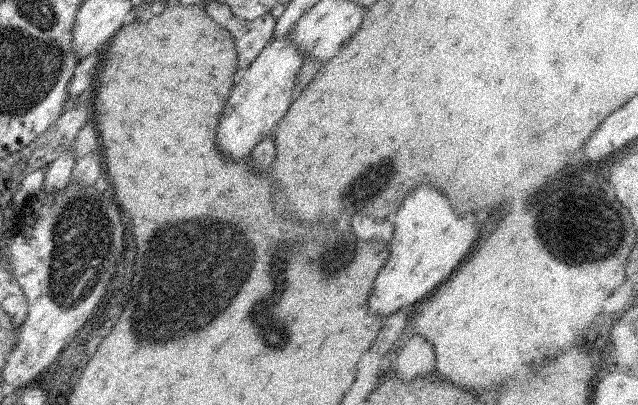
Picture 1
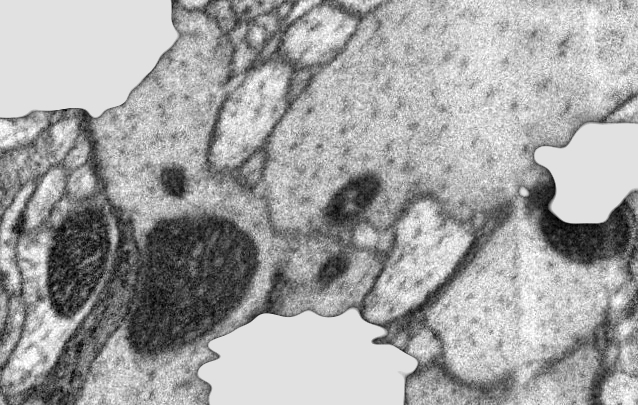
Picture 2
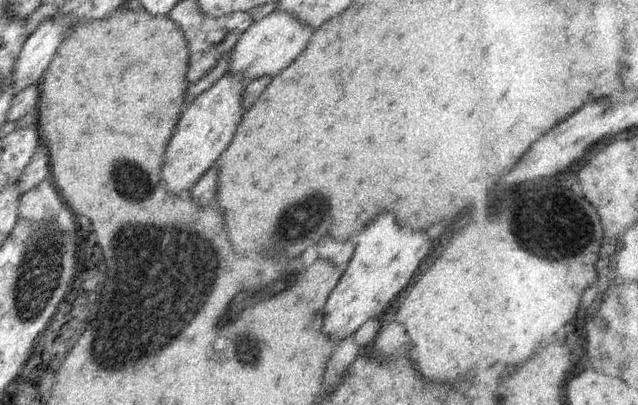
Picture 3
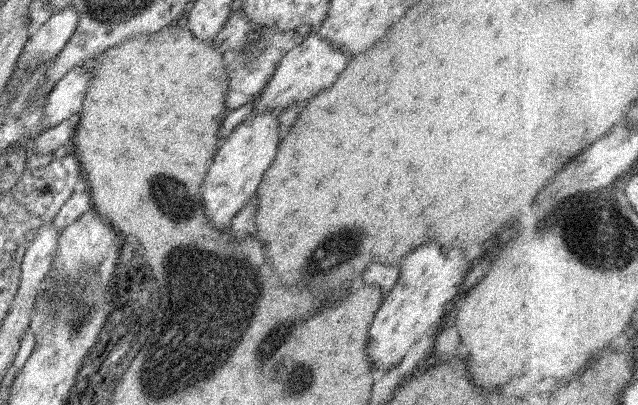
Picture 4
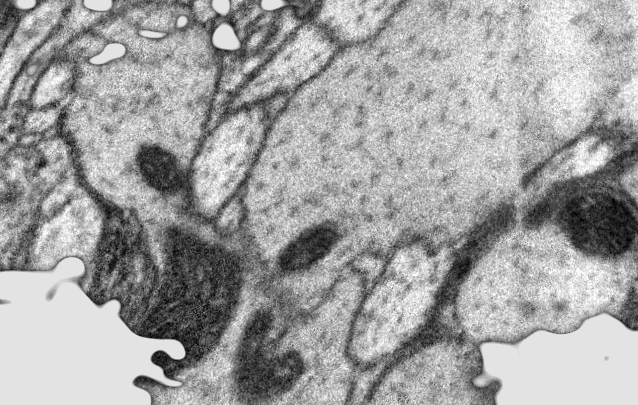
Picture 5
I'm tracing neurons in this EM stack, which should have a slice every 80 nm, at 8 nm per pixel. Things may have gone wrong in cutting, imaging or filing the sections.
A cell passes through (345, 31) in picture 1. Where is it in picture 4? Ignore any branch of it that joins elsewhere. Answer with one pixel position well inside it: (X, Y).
(313, 68)

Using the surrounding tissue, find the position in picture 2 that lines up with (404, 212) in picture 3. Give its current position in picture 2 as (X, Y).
(442, 210)

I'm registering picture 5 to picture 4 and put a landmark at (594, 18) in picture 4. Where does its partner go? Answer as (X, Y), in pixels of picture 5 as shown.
(592, 5)

